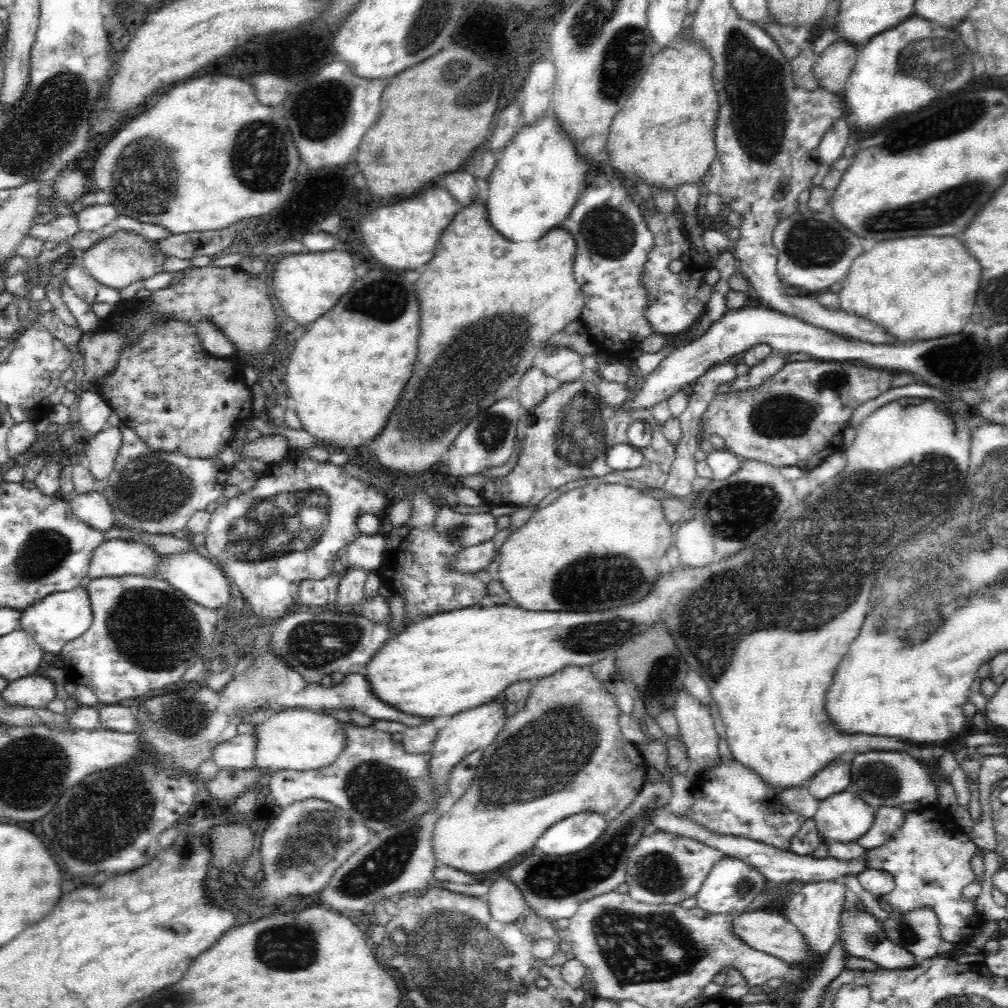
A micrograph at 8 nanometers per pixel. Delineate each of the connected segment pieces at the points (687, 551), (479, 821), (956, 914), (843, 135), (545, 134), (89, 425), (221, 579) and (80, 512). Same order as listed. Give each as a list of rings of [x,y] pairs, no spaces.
[[[690,514],[682,520],[675,530],[673,546],[678,549],[680,562],[685,566],[704,567],[712,564],[714,548],[712,536],[706,530],[705,523],[698,517],[692,518]]]
[[[590,667],[566,668],[562,672],[556,672],[548,680],[540,680],[538,686],[532,690],[528,702],[521,705],[516,714],[507,719],[502,730],[496,735],[494,742],[483,749],[484,754],[470,788],[468,788],[462,798],[459,798],[454,803],[447,813],[441,814],[436,821],[431,842],[436,864],[456,868],[456,870],[466,872],[466,874],[480,874],[480,872],[496,870],[502,864],[510,862],[516,854],[520,854],[520,852],[535,846],[538,838],[544,834],[548,827],[567,816],[572,816],[577,812],[592,811],[600,813],[606,817],[606,820],[610,821],[618,817],[623,810],[626,810],[645,784],[646,769],[641,752],[635,747],[634,743],[624,740],[618,730],[616,717],[620,710],[616,707],[616,702],[612,698],[604,689],[604,684],[594,679],[590,672]]]
[[[924,808],[920,812],[916,809],[904,811],[902,824],[894,829],[888,840],[885,840],[884,844],[878,848],[865,850],[861,860],[866,868],[879,868],[893,876],[894,890],[880,898],[881,901],[888,902],[893,912],[908,914],[914,910],[929,908],[936,915],[937,927],[942,940],[953,944],[967,944],[982,924],[983,919],[974,909],[975,904],[964,902],[961,890],[974,881],[975,877],[970,867],[970,860],[980,852],[980,849],[976,847],[969,836],[960,832],[953,820],[944,818],[940,822],[940,820],[932,820],[934,816],[936,816],[936,810],[932,810],[932,808]]]
[[[842,114],[833,122],[833,127],[824,132],[817,149],[821,163],[826,162],[830,166],[831,162],[843,156],[843,149],[847,146],[850,136],[847,121],[847,116]]]
[[[550,113],[532,126],[523,126],[498,155],[496,166],[487,178],[484,205],[488,225],[516,244],[540,240],[550,230],[560,228],[572,213],[576,200],[587,187],[584,172],[588,167]]]
[[[82,390],[77,393],[78,422],[84,437],[94,436],[107,426],[106,420],[112,414],[112,409],[96,391]]]
[[[189,553],[163,556],[163,562],[159,565],[159,573],[160,578],[172,584],[177,590],[204,608],[220,610],[220,608],[233,606],[231,582],[225,577],[223,570],[212,563],[206,555]]]
[[[93,490],[86,494],[74,495],[70,506],[73,515],[90,528],[104,533],[114,526],[113,510],[102,493]]]

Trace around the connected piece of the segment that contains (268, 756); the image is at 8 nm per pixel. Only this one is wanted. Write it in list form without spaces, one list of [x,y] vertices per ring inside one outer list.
[[[285,708],[274,711],[268,718],[248,727],[253,734],[254,758],[252,767],[268,772],[279,770],[307,771],[330,764],[343,747],[343,726],[330,715],[303,708]]]

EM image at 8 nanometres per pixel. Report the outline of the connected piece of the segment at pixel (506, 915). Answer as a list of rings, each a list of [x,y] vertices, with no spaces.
[[[498,880],[490,888],[490,898],[487,898],[490,916],[500,924],[512,923],[526,910],[522,904],[520,892],[514,890],[514,886],[506,884],[506,880]]]

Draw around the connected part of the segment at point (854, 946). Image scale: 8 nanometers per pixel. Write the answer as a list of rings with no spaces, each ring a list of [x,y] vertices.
[[[845,900],[840,916],[837,940],[839,940],[846,955],[856,956],[856,958],[868,958],[868,960],[875,962],[878,967],[888,970],[909,967],[916,962],[913,954],[910,954],[910,952],[905,951],[901,946],[888,939],[886,929],[880,923],[881,920],[866,911],[864,904],[860,905],[858,901],[848,902],[848,900]]]

